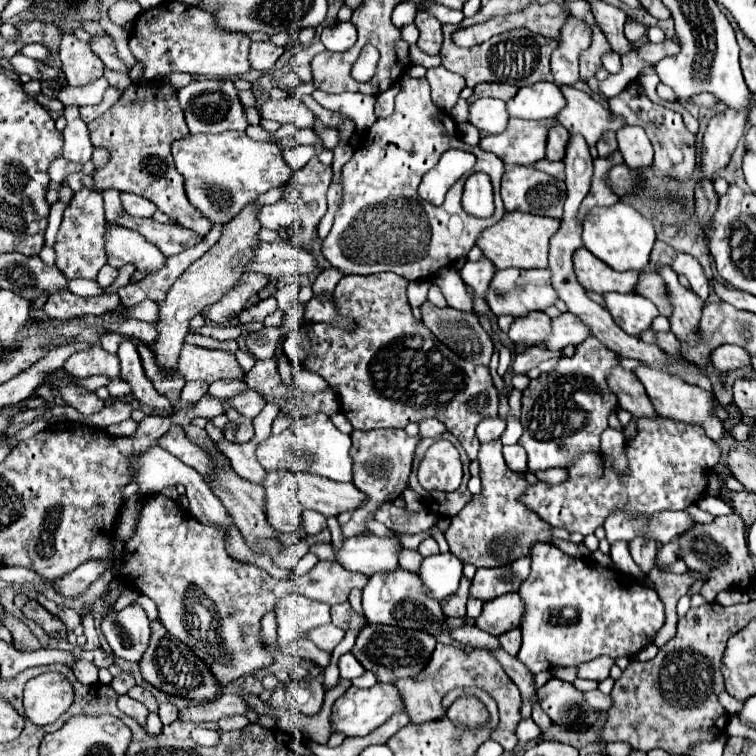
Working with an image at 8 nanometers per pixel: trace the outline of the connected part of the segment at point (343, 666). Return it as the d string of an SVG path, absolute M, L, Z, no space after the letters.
M347 652L339 658L339 670L341 670L341 680L345 680L345 678L353 680L357 676L363 676L363 672L365 672L365 668L359 664L359 660L351 652Z

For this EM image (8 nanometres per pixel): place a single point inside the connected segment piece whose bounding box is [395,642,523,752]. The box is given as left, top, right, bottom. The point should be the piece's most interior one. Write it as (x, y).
(450, 667)

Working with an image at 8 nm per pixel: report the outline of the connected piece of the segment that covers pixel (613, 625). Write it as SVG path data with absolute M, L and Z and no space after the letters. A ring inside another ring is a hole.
M547 542L533 544L531 574L521 584L519 594L525 602L525 618L521 622L523 644L517 658L527 666L531 674L539 674L555 666L577 666L599 656L609 656L613 660L635 658L655 640L657 632L665 624L663 602L653 588L647 588L645 584L641 584L641 580L613 568L587 562L585 558L567 556Z

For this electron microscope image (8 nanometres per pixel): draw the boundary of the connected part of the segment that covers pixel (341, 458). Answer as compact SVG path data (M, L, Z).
M317 412L313 416L305 416L295 420L289 430L281 434L271 434L257 446L257 460L265 470L291 470L291 472L309 472L317 476L325 476L335 482L351 482L351 438L341 434L329 416Z

